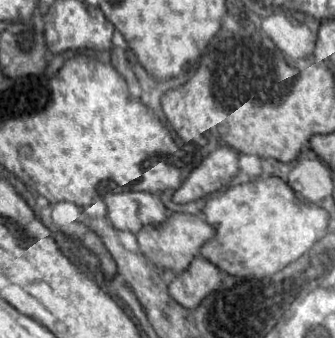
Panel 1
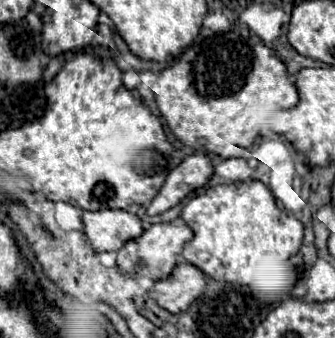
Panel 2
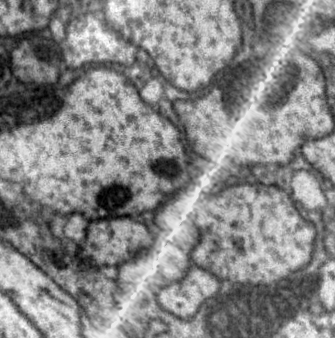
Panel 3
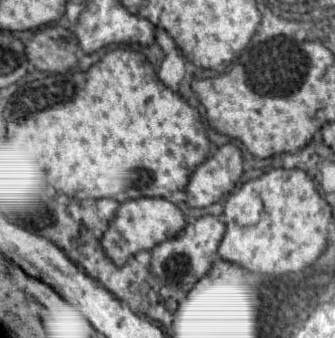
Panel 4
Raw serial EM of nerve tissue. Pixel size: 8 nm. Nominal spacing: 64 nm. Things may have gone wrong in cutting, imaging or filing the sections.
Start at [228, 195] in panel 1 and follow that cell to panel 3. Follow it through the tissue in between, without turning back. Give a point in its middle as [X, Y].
[254, 234]

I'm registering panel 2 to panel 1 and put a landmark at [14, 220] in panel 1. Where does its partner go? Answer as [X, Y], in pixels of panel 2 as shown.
[17, 214]

